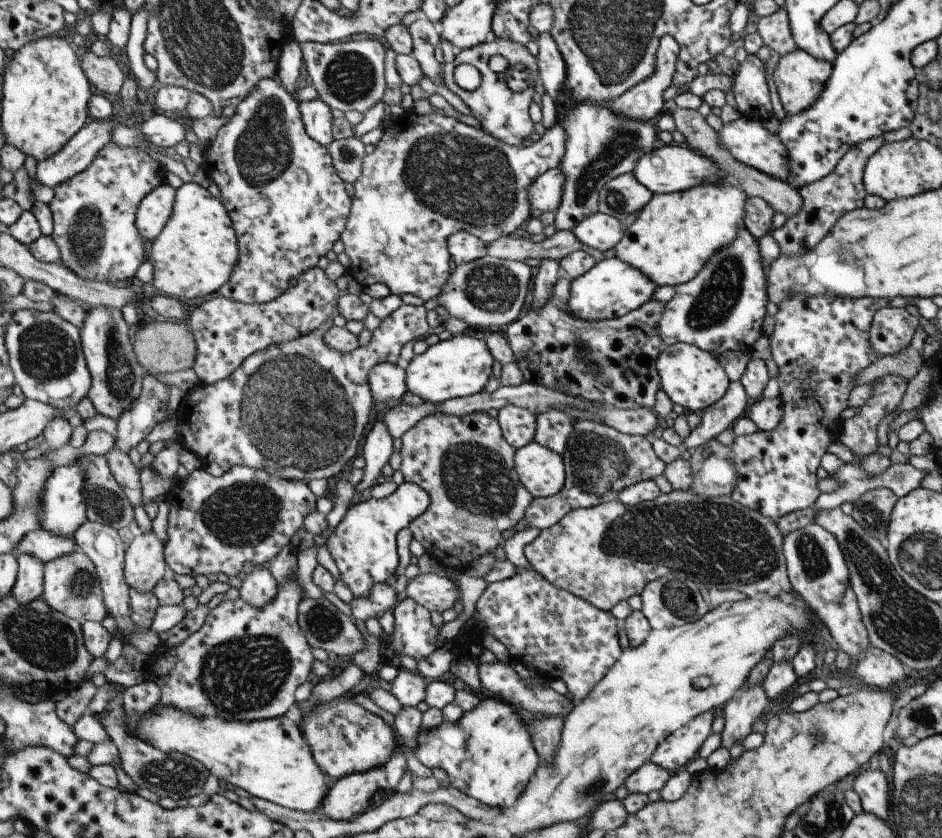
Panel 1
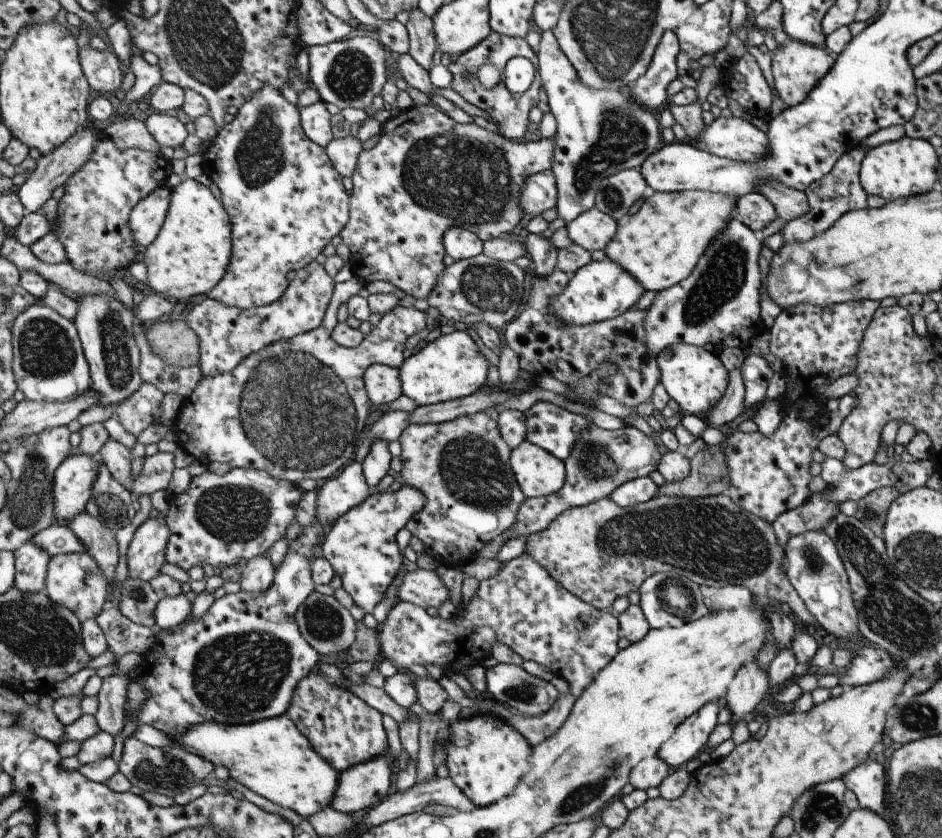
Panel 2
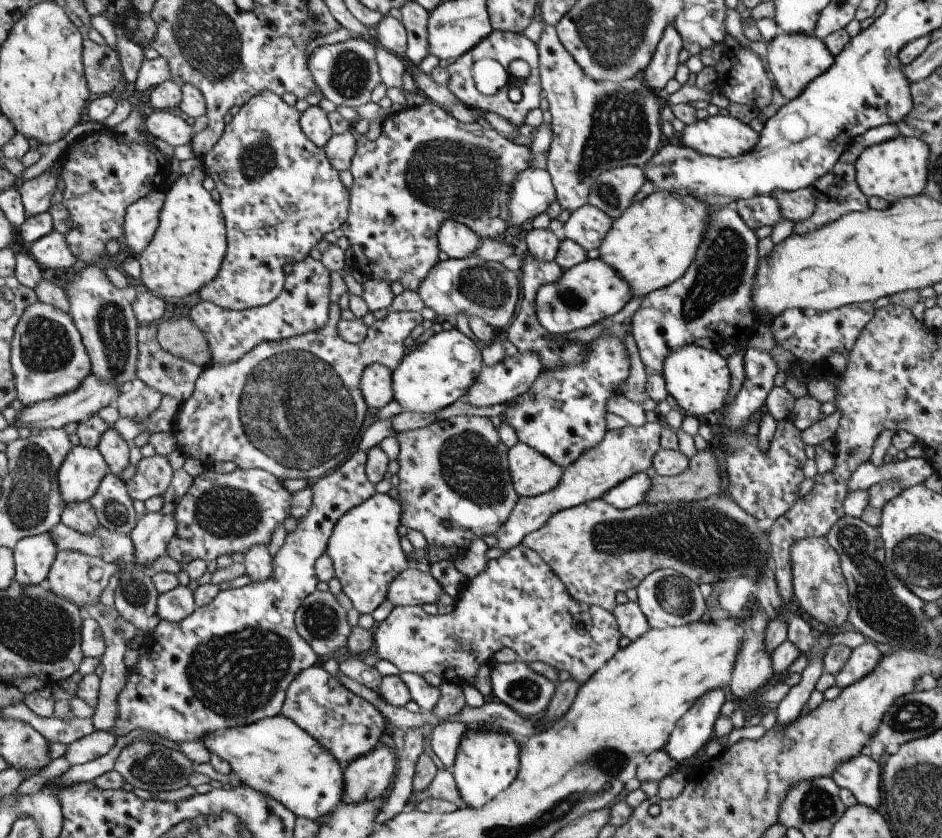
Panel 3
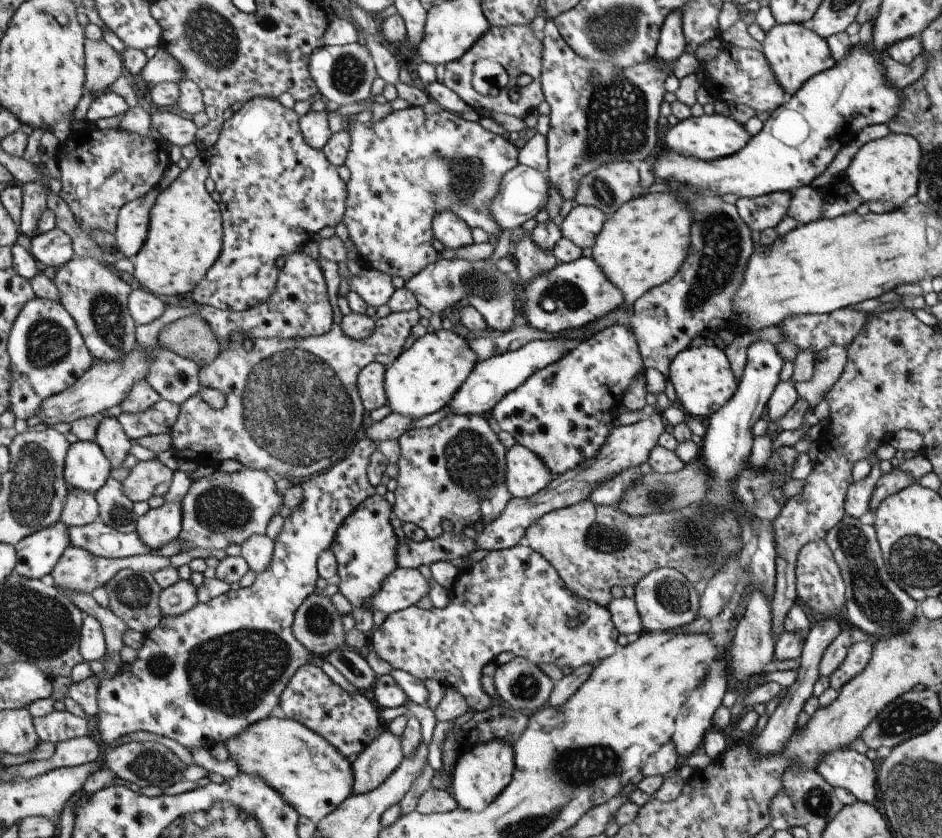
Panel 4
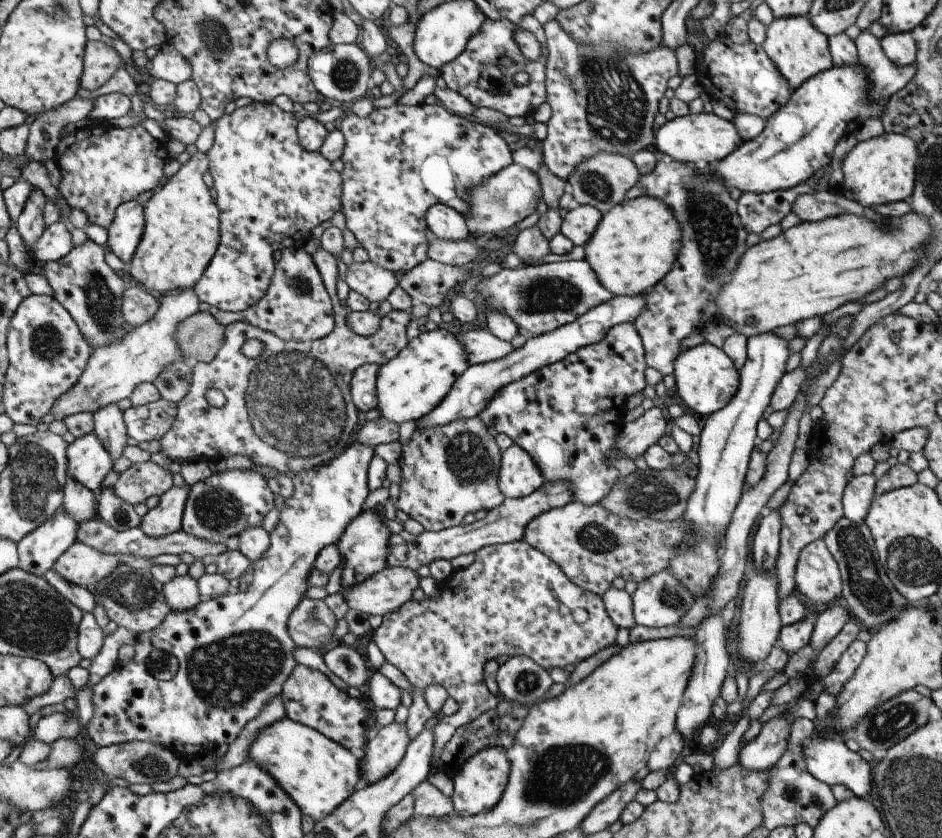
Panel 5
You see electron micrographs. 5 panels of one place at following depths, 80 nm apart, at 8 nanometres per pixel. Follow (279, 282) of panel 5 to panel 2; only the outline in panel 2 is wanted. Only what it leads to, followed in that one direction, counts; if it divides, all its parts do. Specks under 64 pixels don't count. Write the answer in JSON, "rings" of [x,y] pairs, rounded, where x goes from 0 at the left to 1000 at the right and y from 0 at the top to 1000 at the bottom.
{"rings":[[[333,310],[326,320],[315,325],[315,329],[308,337],[308,342],[303,347],[303,351],[289,364],[256,369],[252,364],[242,364],[224,354],[207,364],[202,370],[199,383],[213,403],[214,425],[210,436],[214,445],[218,450],[227,450],[232,446],[247,444],[265,422],[275,420],[291,408],[309,406],[314,401],[341,390],[346,379],[346,372],[350,366],[356,345],[356,334],[347,325],[346,316],[339,315],[337,310]]]}

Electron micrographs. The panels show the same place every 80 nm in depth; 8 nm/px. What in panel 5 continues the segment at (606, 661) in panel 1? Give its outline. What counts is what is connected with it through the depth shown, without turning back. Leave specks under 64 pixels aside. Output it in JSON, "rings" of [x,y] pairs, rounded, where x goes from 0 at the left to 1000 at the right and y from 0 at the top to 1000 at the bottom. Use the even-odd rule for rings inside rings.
{"rings":[[[557,644],[512,654],[506,659],[504,671],[485,680],[467,699],[467,705],[464,714],[452,712],[447,718],[437,716],[423,729],[409,734],[404,747],[394,757],[394,764],[404,776],[409,788],[424,797],[439,816],[439,826],[436,827],[438,839],[434,842],[431,860],[436,884],[450,872],[453,859],[462,853],[452,837],[452,821],[456,816],[469,816],[488,840],[487,850],[481,854],[470,854],[459,869],[462,881],[458,902],[460,919],[464,916],[463,909],[467,906],[470,891],[479,883],[484,870],[508,857],[514,850],[523,847],[531,839],[516,815],[515,797],[518,790],[530,785],[532,780],[540,784],[561,783],[581,801],[598,797],[602,792],[613,794],[653,768],[655,749],[642,730],[638,714],[616,703],[584,665]],[[610,728],[619,728],[623,733],[621,742],[615,745],[608,740]]]}

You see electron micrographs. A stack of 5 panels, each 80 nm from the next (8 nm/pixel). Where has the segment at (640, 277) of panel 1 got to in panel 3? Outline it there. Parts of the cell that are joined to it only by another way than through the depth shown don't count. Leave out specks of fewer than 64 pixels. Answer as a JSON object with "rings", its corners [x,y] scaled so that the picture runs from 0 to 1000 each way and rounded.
{"rings":[[[623,308],[618,314],[598,323],[593,334],[590,334],[588,338],[574,340],[570,345],[568,354],[569,381],[582,397],[587,400],[600,399],[605,394],[615,394],[615,391],[621,391],[622,389],[632,387],[632,384],[638,384],[642,379],[644,381],[649,375],[657,372],[669,356],[667,339],[658,332],[652,320],[649,320],[636,308]]]}

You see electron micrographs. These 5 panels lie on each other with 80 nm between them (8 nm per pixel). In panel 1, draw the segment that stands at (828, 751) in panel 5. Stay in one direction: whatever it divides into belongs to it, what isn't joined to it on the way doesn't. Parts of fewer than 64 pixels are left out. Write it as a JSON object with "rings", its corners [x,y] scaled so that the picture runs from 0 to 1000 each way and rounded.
{"rings":[[[917,916],[915,922],[907,928],[904,942],[913,952],[916,969],[928,971],[936,980],[942,976],[944,938],[933,916]]]}

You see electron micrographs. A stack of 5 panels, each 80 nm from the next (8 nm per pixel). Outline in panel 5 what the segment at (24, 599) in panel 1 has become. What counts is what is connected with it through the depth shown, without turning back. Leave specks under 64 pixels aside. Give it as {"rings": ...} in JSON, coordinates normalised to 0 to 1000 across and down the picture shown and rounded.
{"rings":[[[65,606],[61,615],[19,647],[20,677],[46,689],[83,646],[84,626],[70,607]]]}

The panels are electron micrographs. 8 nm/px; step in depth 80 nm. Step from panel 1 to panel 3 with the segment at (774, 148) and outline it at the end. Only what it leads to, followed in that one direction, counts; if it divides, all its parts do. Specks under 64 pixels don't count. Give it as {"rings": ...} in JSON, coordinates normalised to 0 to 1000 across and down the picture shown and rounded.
{"rings":[[[761,136],[727,149],[715,167],[741,183],[768,189],[795,181],[804,172],[806,161],[782,141]]]}

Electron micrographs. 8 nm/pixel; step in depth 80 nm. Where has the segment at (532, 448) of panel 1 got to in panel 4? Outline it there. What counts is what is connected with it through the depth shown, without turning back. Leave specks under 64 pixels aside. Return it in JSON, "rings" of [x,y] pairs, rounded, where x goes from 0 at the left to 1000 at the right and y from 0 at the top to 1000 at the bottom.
{"rings":[[[551,529],[539,536],[537,550],[538,578],[547,593],[568,592],[589,569],[568,539]]]}

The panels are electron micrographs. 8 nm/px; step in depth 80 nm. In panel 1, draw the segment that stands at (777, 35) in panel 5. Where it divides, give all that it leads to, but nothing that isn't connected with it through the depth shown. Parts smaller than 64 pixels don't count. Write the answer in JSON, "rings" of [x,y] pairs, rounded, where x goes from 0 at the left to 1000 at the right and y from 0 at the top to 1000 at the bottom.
{"rings":[[[848,57],[841,63],[827,68],[825,80],[821,86],[821,95],[833,140],[856,132],[865,122],[865,118],[875,106],[882,82],[883,76],[863,69]]]}

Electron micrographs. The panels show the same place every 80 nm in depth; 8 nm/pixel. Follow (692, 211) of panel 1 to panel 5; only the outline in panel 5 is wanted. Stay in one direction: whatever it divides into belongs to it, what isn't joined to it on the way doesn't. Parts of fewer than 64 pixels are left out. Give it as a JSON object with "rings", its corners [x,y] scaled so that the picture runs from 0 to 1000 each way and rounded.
{"rings":[[[680,233],[673,237],[661,239],[639,255],[630,279],[621,291],[620,309],[632,323],[637,340],[653,354],[683,352],[712,322],[723,285],[721,264],[708,242],[693,234]]]}

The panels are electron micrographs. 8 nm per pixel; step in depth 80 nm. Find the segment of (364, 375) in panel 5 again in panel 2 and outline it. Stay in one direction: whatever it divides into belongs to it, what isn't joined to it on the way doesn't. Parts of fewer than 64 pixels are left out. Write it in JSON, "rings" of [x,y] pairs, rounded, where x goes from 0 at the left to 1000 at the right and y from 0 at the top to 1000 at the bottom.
{"rings":[[[398,433],[389,444],[389,464],[393,476],[400,484],[419,480],[426,470],[429,470],[426,440],[407,433]]]}

